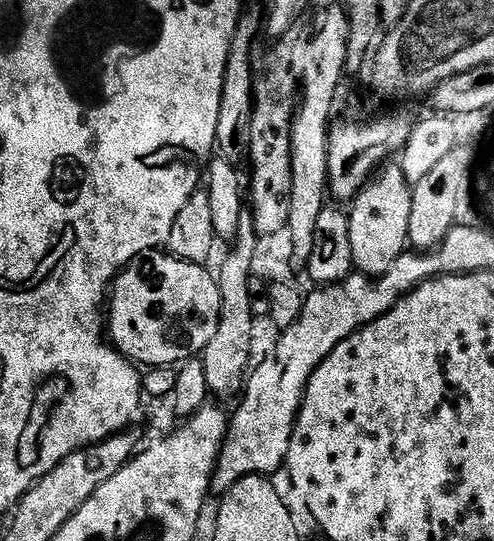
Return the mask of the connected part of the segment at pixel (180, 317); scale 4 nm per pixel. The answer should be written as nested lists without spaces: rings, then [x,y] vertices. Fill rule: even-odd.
[[[152,250],[150,252],[142,252],[140,256],[136,256],[113,281],[113,287],[109,292],[109,340],[112,345],[123,356],[130,358],[136,365],[144,366],[149,364],[152,369],[164,366],[179,366],[184,362],[198,357],[206,348],[207,343],[213,338],[213,334],[217,334],[217,326],[221,318],[221,310],[223,303],[221,302],[221,294],[219,293],[219,281],[214,275],[207,273],[208,269],[202,264],[191,264],[188,260],[181,260],[178,256],[168,254],[163,250]]]

